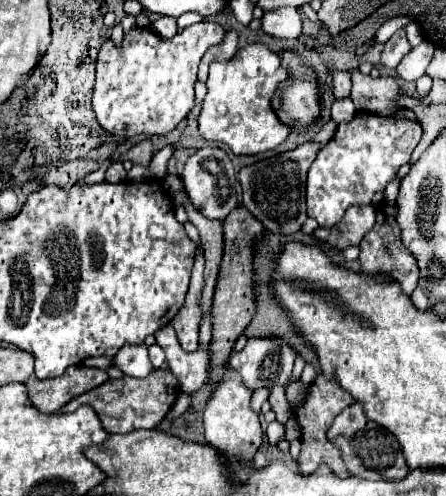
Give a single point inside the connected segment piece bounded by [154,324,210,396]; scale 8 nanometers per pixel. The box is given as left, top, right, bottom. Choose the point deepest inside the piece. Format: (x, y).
(189, 368)

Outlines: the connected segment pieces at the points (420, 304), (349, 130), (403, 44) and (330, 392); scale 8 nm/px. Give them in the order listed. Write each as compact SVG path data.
M417 286L411 295L413 304L420 310L426 310L428 308L428 292L421 286Z
M358 112L352 122L338 124L332 140L318 152L316 162L308 170L308 182L306 182L308 216L316 218L320 226L332 228L342 220L348 206L370 204L372 196L378 190L384 190L386 184L396 176L398 168L410 160L410 154L418 146L420 138L422 138L422 128L416 120L398 120L396 122L388 116L370 114L370 112Z
M402 28L384 44L384 50L382 50L382 56L380 56L380 64L386 66L386 68L396 68L400 64L400 60L410 52L410 48L412 46L408 44L406 32Z
M322 374L312 382L312 386L308 388L308 394L306 394L306 402L304 406L296 408L296 416L298 416L298 422L302 426L302 448L300 448L300 456L298 456L298 466L300 466L300 472L302 474L308 474L308 472L316 472L318 466L326 464L334 474L346 478L350 476L342 458L340 458L340 450L326 438L326 430L330 428L332 420L346 408L354 404L352 396L340 388L340 384L336 380L326 380Z

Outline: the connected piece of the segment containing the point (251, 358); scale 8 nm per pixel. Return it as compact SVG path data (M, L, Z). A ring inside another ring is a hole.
M250 338L240 352L232 352L230 370L238 372L246 388L284 386L294 368L294 350L276 338Z

